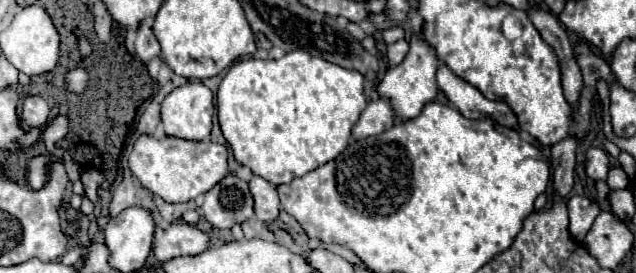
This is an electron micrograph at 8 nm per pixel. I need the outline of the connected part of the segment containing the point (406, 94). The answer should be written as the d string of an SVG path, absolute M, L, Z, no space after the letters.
M421 35L413 37L409 45L411 45L411 49L409 49L407 57L403 59L403 63L399 63L397 67L391 67L385 73L385 77L381 79L379 87L377 87L379 97L387 99L391 103L391 107L393 107L395 117L397 119L403 119L403 121L417 117L421 113L423 105L429 103L429 101L433 101L437 97L437 93L439 93L439 85L435 81L437 57L435 57L433 49L423 41Z

